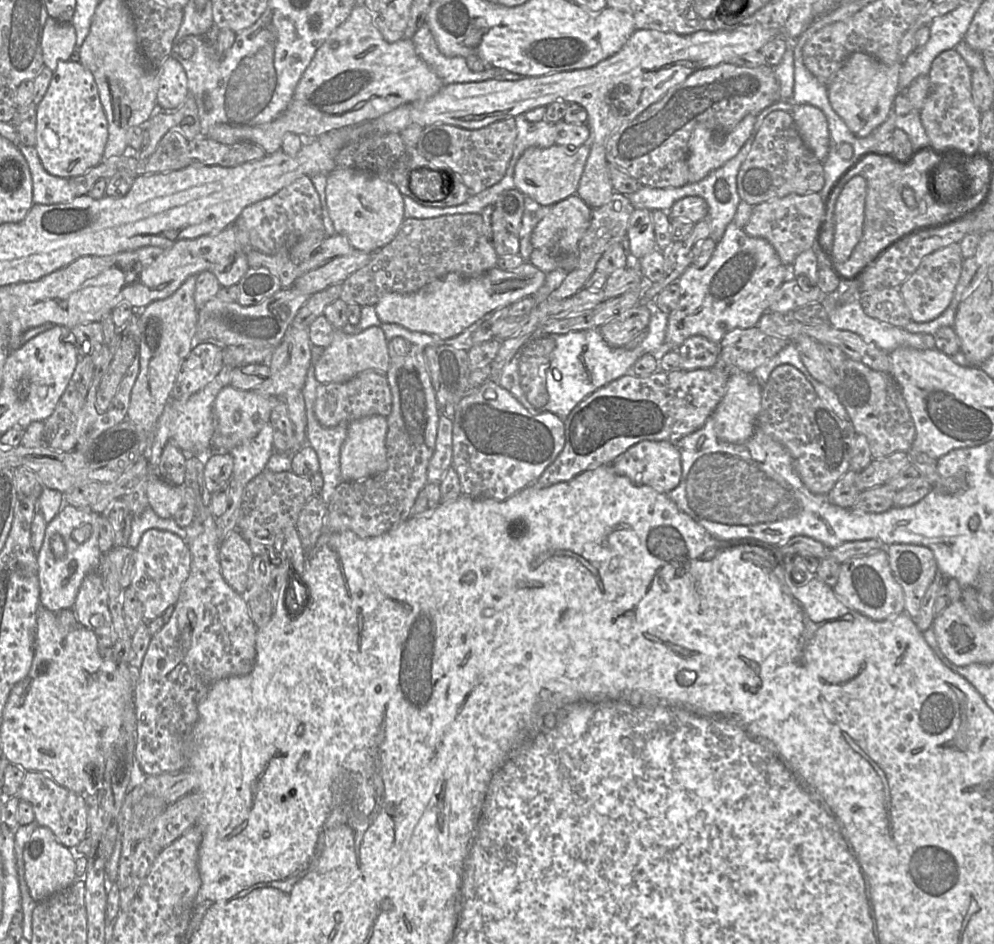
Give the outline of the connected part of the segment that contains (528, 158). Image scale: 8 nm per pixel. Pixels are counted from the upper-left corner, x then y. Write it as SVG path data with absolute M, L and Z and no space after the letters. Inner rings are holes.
M591 137L575 152L570 152L566 147L558 144L554 144L549 148L527 148L514 166L515 188L542 206L553 205L577 194L590 147Z

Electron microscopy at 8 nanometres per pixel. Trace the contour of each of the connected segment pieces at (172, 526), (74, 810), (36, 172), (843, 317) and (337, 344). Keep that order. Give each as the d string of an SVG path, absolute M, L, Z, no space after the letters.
M147 508L139 516L133 517L128 546L136 548L141 536L148 529L172 532L181 537L186 543L188 540L187 528L177 525L174 518L161 518L151 508Z
M25 772L23 783L16 795L31 804L35 822L52 831L58 841L68 849L76 848L88 833L88 799L58 785L40 772Z
M18 145L24 155L33 181L33 203L52 205L72 201L77 195L67 178L48 173L43 167L35 147Z
M859 299L836 307L828 316L831 326L858 334L867 343L873 343L886 352L899 347L935 349L933 335L910 333L903 328L880 322L866 315Z
M371 326L356 333L335 329L331 343L323 349L312 367L319 383L341 383L365 370L376 370L385 374L390 361L388 340L383 330L380 327Z

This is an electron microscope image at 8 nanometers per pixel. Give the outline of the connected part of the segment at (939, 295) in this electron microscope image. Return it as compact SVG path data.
M959 243L950 244L925 256L917 269L899 286L903 301L914 322L929 322L950 305L960 278L963 257Z

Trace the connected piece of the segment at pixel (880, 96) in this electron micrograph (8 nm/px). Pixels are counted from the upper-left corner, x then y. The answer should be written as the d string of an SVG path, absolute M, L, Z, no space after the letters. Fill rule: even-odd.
M856 52L826 85L831 107L854 135L865 138L887 120L899 93L900 71L900 64L886 65L869 54Z

